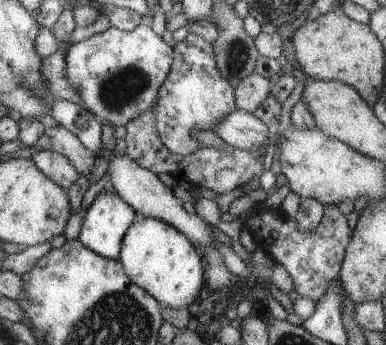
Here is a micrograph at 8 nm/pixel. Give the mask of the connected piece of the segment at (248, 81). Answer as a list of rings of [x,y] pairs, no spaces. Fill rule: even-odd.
[[[252,73],[244,77],[235,88],[235,108],[254,114],[254,111],[268,99],[272,89],[272,83],[262,75]]]

